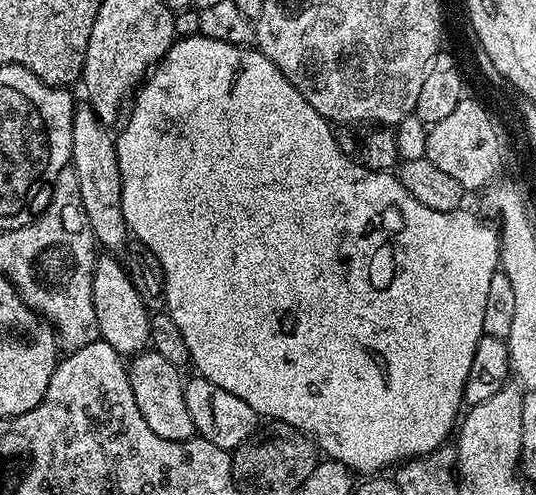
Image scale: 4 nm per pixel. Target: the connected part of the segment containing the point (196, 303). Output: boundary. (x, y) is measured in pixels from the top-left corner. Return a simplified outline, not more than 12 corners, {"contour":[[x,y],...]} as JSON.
{"contour":[[176,39],[114,137],[198,375],[379,474],[499,234]]}

